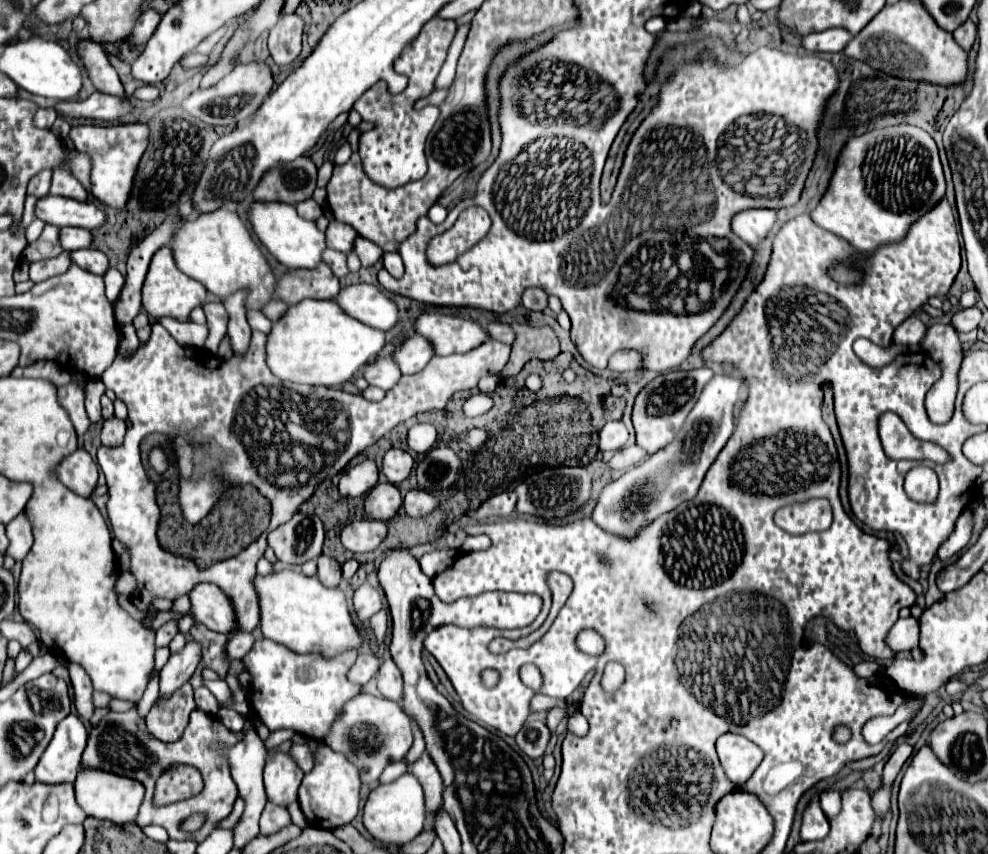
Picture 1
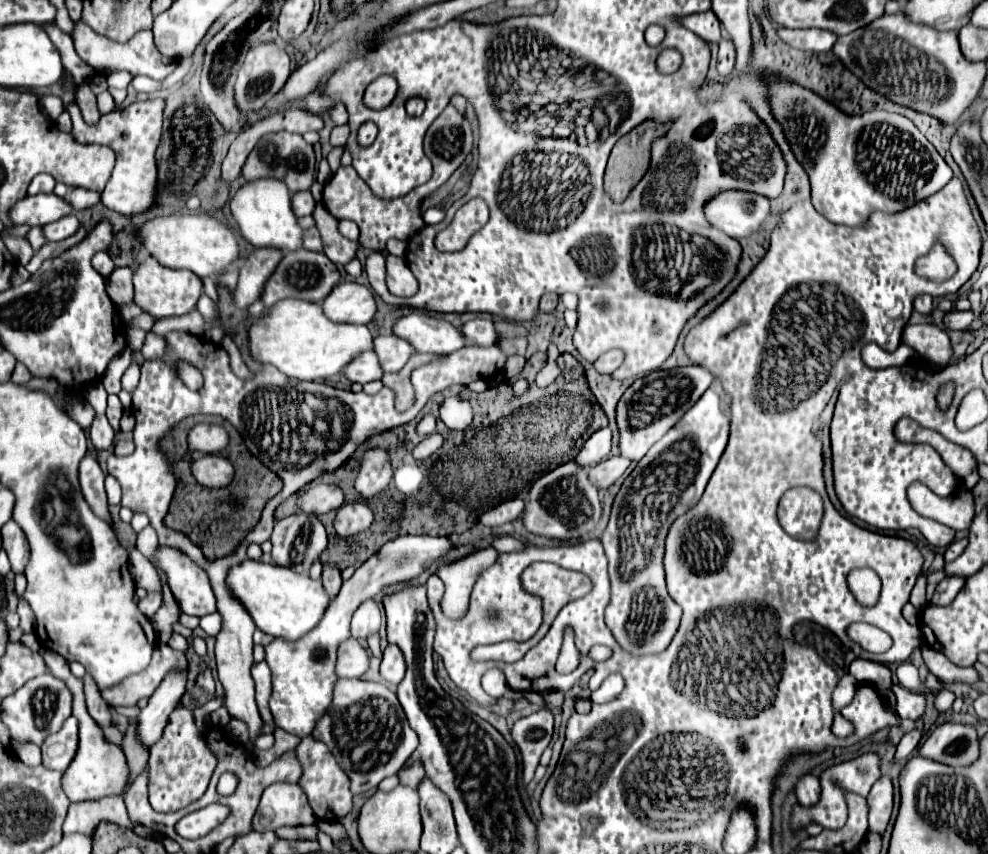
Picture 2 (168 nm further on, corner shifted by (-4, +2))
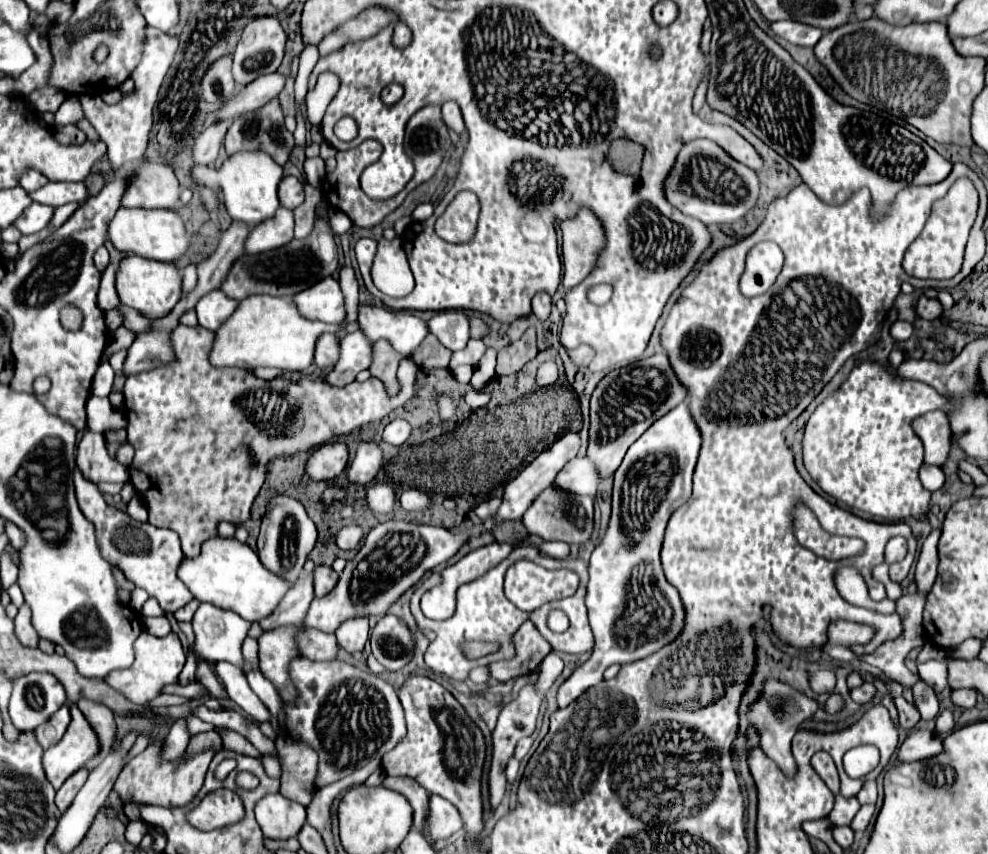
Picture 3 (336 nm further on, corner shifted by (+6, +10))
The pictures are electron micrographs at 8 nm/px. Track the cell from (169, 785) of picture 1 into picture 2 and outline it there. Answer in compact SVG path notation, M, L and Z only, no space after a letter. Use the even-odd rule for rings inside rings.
M186 706L176 708L170 714L168 726L160 742L156 742L156 746L152 746L150 750L148 796L150 796L152 808L156 812L174 812L202 798L216 764L218 764L218 758L206 744L204 736L198 732L192 718L192 710Z

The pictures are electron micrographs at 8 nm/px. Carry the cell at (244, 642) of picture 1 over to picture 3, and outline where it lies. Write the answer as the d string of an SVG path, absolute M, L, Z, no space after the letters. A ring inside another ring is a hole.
M312 574L310 576L302 576L294 588L286 594L284 602L280 604L280 608L270 616L260 620L260 628L264 632L274 630L278 626L286 626L286 624L298 624L302 622L302 618L306 616L306 610L310 606L314 598L314 588L312 588Z

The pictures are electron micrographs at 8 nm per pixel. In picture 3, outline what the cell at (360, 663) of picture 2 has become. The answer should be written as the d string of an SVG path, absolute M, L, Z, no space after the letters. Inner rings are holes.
M306 630L298 634L298 648L304 658L310 658L314 662L336 660L340 650L336 636L320 632L320 630Z

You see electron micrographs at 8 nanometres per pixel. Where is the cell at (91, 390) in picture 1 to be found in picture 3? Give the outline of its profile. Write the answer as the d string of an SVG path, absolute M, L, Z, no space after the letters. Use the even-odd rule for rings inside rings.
M86 428L78 442L76 464L80 472L94 484L100 482L128 482L128 468L108 456L104 434Z

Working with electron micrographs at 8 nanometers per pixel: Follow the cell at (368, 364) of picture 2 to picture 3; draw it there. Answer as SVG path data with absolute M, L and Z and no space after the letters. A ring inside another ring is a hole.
M322 334L316 344L314 362L320 368L334 368L334 362L338 360L338 336L336 334Z

